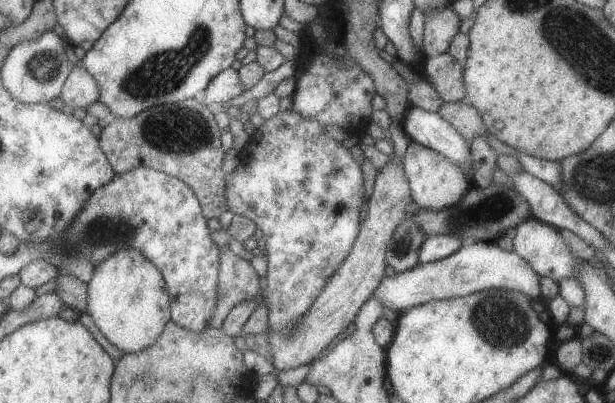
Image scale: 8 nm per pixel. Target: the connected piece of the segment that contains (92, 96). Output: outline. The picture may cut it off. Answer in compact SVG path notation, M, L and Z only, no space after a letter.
M79 63L72 68L60 97L68 107L87 109L99 101L100 94L96 78Z

